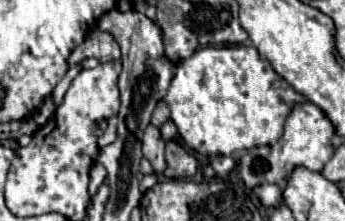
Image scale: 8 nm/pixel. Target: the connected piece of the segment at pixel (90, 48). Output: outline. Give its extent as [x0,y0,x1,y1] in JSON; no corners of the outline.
[68,29,120,67]

